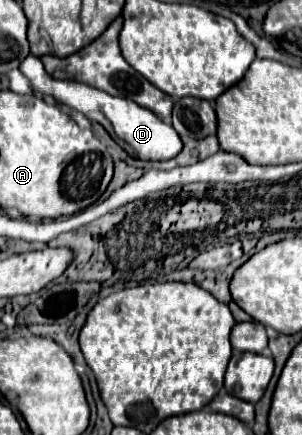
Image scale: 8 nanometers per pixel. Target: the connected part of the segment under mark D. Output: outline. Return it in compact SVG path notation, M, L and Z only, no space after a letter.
M28 55L26 61L22 61L20 65L20 71L30 79L34 91L40 91L44 95L54 95L56 101L64 101L64 105L84 113L90 121L98 121L106 127L106 131L112 135L112 139L122 147L126 149L130 155L134 155L136 159L142 159L142 161L166 161L166 159L172 159L176 157L180 151L182 151L182 139L180 135L174 131L172 125L166 125L160 117L156 117L154 113L150 113L150 109L144 109L140 107L138 103L130 101L130 99L124 99L124 97L112 97L104 91L98 91L90 85L82 85L78 81L60 81L60 79L52 79L42 61L34 55Z

